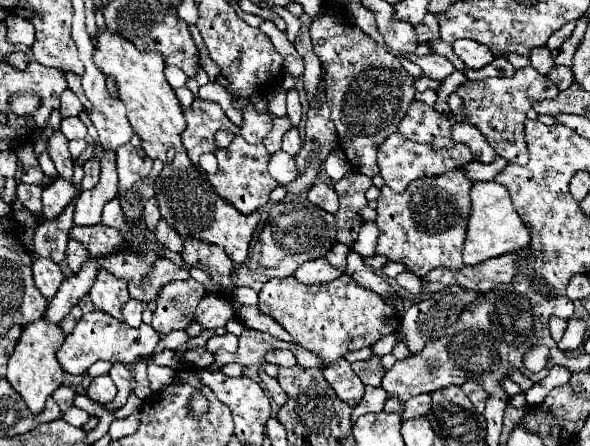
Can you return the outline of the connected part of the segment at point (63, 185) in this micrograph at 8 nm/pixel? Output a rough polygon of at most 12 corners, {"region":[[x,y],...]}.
{"region":[[55,178],[43,190],[43,218],[57,218],[79,188]]}

